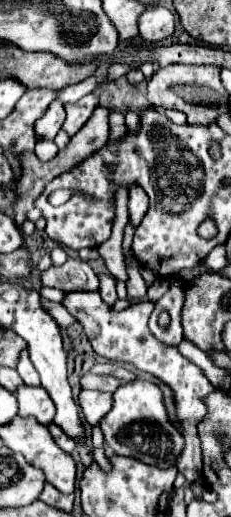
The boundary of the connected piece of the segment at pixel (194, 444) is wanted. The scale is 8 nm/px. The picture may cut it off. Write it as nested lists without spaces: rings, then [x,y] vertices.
[[[67,292],[63,302],[61,302],[75,318],[77,322],[85,328],[85,334],[91,338],[91,346],[99,356],[105,356],[109,360],[117,360],[123,364],[131,364],[137,370],[149,372],[157,378],[161,378],[175,394],[175,404],[177,404],[177,416],[185,434],[185,454],[181,454],[177,462],[177,470],[189,480],[195,482],[201,478],[201,442],[197,436],[197,424],[203,420],[207,414],[205,404],[201,398],[209,394],[209,390],[215,390],[213,384],[207,380],[203,370],[189,362],[177,346],[165,346],[163,342],[157,342],[153,334],[149,334],[147,320],[153,312],[153,304],[149,300],[133,302],[129,308],[123,312],[113,312],[99,296],[99,292]]]

